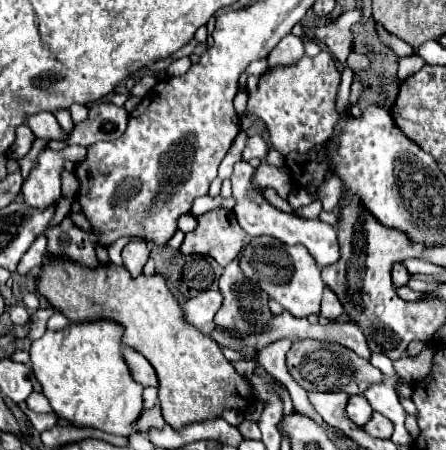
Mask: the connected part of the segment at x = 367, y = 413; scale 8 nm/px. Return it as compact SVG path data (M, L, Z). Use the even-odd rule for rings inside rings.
M351 395L349 397L347 415L357 427L363 427L371 419L371 413L373 413L373 407L367 403L365 395Z

